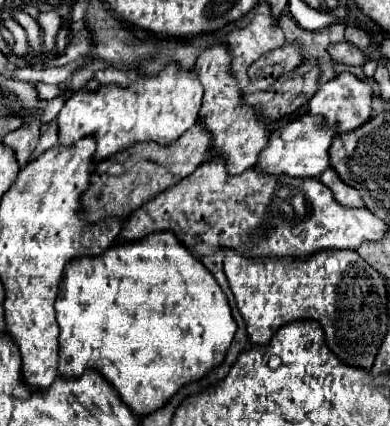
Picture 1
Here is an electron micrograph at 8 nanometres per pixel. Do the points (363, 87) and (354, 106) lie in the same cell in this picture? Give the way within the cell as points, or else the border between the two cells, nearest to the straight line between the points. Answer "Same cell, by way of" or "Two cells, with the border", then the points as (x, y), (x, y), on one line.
Same cell, by way of (363, 97)

